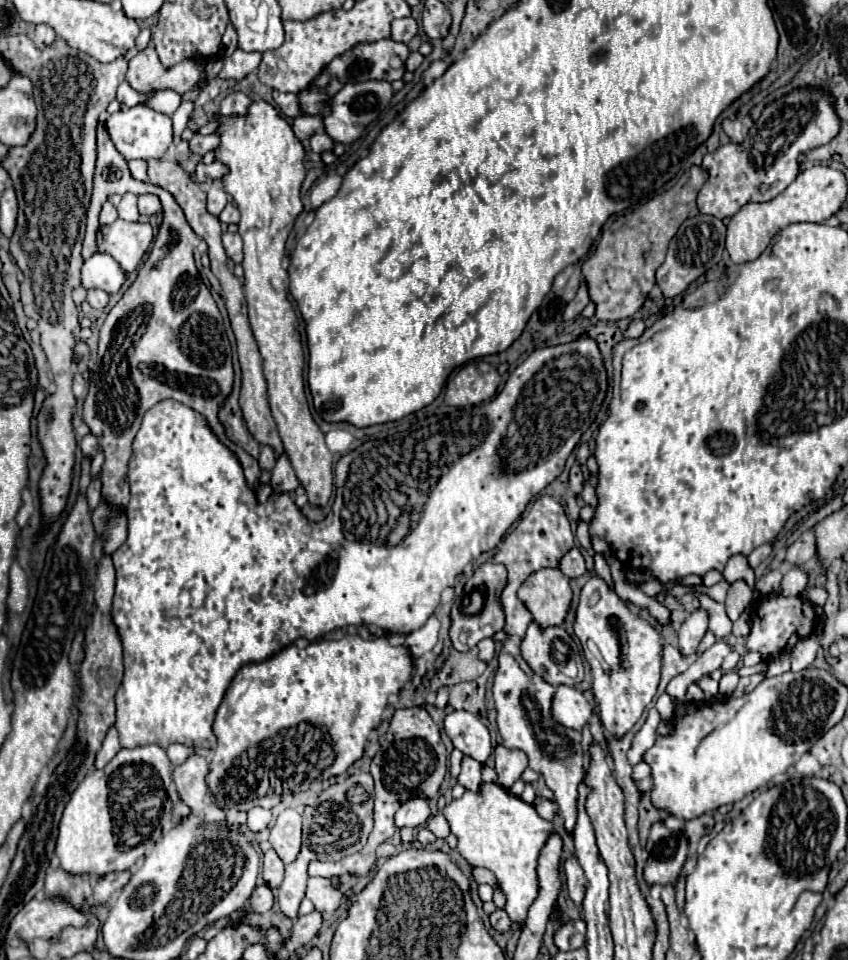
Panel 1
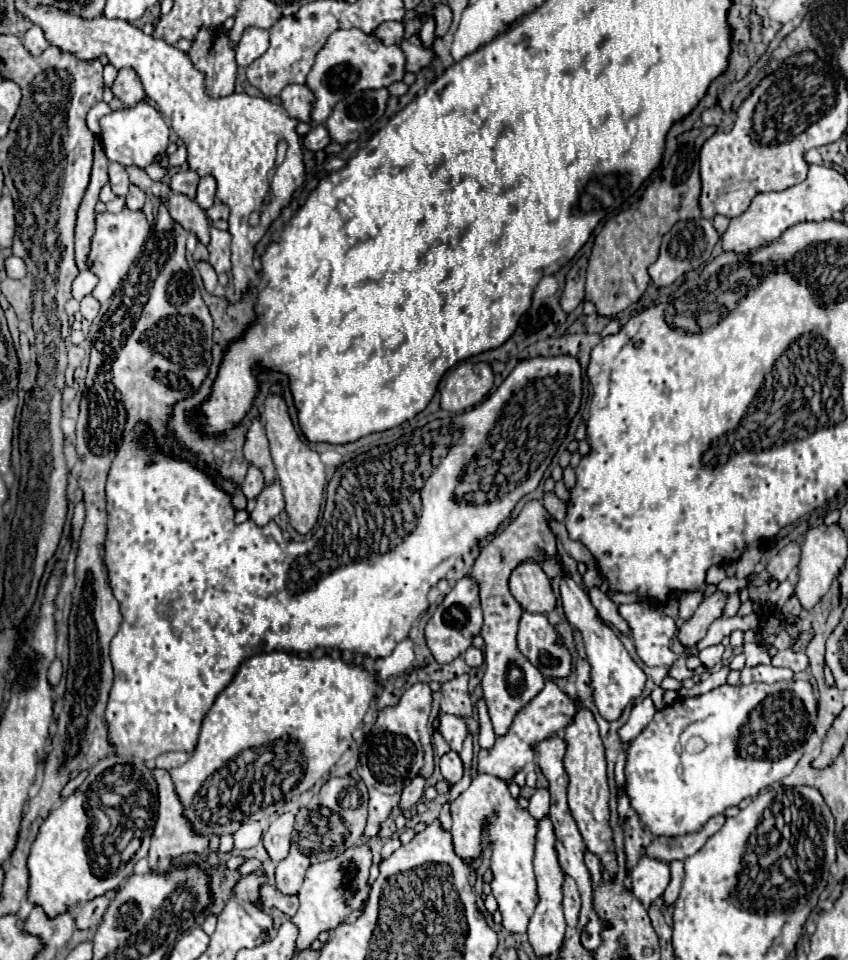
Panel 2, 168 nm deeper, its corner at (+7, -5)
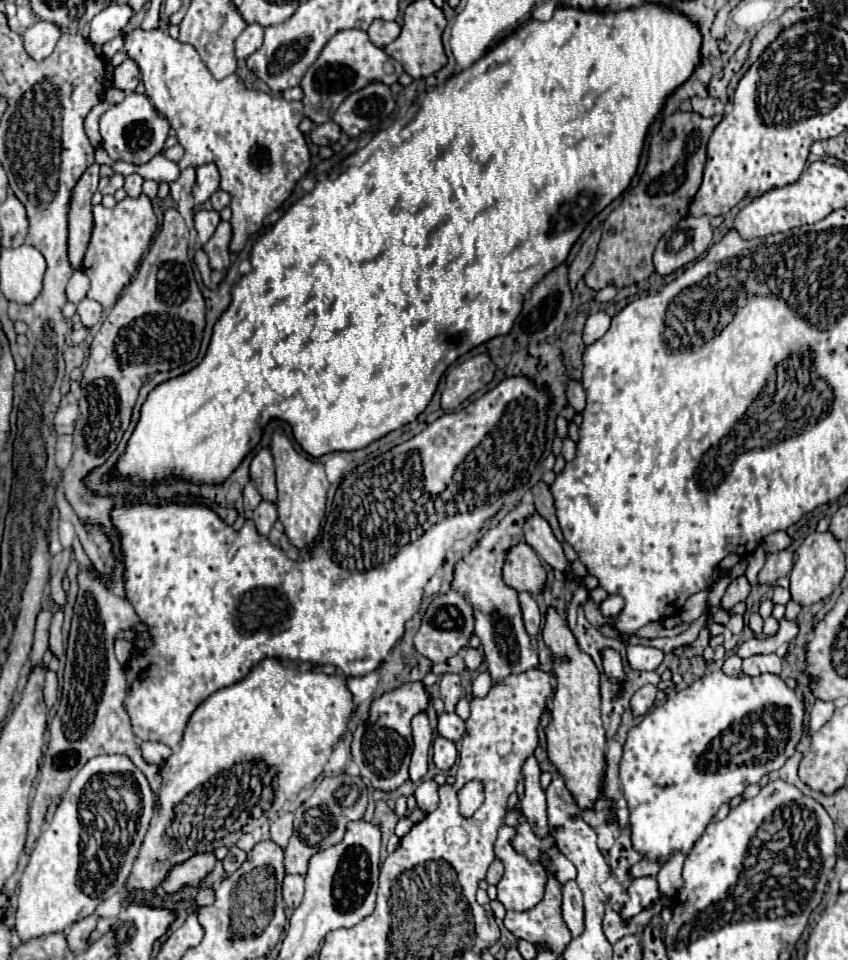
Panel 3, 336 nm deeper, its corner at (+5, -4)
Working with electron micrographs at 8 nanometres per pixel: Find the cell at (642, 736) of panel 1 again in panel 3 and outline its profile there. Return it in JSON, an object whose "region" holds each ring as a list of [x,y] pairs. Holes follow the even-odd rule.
{"region":[[[644,685],[642,689],[638,689],[630,701],[630,709],[634,715],[646,715],[646,711],[652,707],[654,699],[656,699],[656,687],[654,685]]]}

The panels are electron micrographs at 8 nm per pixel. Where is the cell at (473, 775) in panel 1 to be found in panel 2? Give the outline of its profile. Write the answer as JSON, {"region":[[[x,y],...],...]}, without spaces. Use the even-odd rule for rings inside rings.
{"region":[[[448,752],[448,754],[444,754],[442,758],[440,758],[440,770],[442,770],[442,776],[444,776],[444,780],[450,784],[450,786],[454,786],[456,782],[460,782],[462,780],[462,772],[464,772],[464,766],[462,766],[462,760],[460,760],[460,756],[456,754],[456,752]]]}

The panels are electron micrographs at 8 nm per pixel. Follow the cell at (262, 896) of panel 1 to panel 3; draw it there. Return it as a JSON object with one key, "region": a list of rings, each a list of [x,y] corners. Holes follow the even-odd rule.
{"region":[[[286,875],[284,883],[282,883],[282,895],[284,895],[286,905],[296,909],[304,895],[304,877],[302,875]]]}

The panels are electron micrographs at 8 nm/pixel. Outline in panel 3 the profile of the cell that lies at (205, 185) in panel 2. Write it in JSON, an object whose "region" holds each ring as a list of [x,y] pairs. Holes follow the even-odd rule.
{"region":[[[206,163],[196,167],[196,183],[192,187],[192,195],[196,203],[204,203],[210,199],[210,195],[220,189],[220,173],[214,163]]]}

